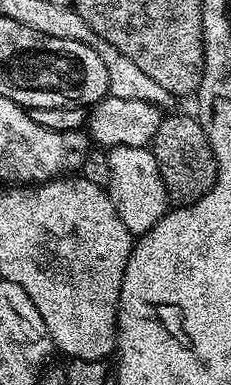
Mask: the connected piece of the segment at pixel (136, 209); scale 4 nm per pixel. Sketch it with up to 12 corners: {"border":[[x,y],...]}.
{"border":[[149,146],[111,147],[110,200],[141,237],[172,196]]}

